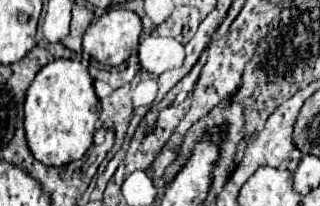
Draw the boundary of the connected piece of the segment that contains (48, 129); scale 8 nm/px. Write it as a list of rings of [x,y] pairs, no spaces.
[[[54,60],[46,64],[26,92],[24,116],[28,148],[38,162],[60,168],[80,160],[92,146],[100,116],[100,100],[94,92],[88,68],[76,60]]]

